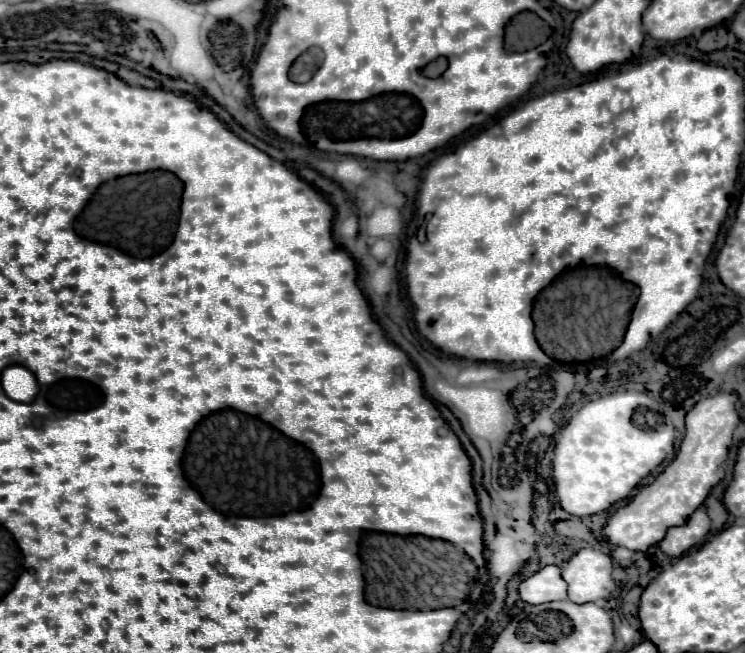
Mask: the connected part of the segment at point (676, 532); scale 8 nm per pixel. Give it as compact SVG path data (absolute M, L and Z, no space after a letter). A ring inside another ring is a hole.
M699 507L689 517L687 525L671 527L667 531L667 535L663 537L663 541L659 543L659 547L669 557L681 557L685 551L689 551L691 547L695 547L703 541L703 537L709 533L709 527L711 527L711 519L709 519L705 507Z

